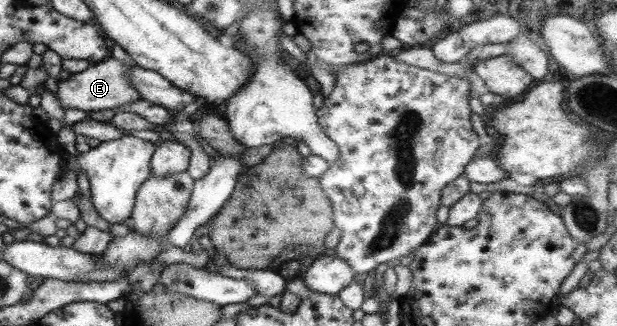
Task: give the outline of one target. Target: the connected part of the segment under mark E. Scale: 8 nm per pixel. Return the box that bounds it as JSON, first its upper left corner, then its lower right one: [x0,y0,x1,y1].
[53,57,139,112]

